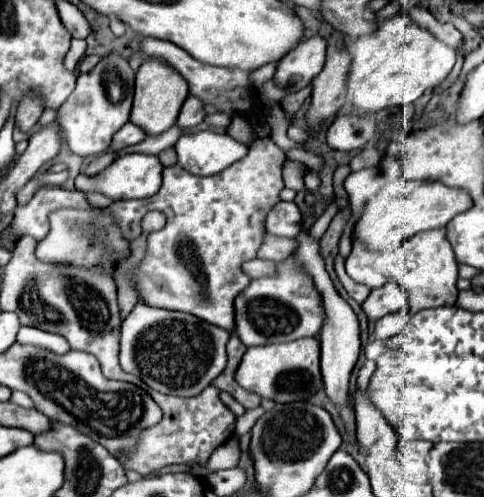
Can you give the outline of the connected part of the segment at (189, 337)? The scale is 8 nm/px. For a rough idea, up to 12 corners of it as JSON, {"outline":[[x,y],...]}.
{"outline":[[138,303],[120,365],[194,397],[226,367],[230,333]]}

